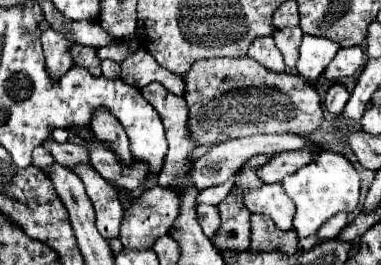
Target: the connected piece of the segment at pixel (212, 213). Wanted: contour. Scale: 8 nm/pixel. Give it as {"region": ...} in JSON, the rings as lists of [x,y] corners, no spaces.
{"region":[[[206,206],[208,210],[198,210],[198,220],[208,238],[212,238],[220,230],[220,216],[216,206]]]}

